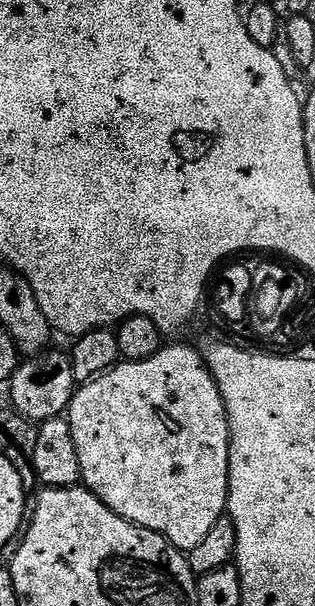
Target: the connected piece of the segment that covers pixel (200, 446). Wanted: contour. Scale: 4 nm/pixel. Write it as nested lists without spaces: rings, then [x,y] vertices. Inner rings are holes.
[[[184,344],[161,346],[154,355],[145,360],[130,360],[117,363],[116,367],[97,376],[95,380],[81,383],[72,394],[72,400],[66,409],[66,419],[74,434],[74,446],[78,446],[78,462],[82,462],[80,479],[83,487],[93,492],[115,516],[129,520],[139,528],[148,528],[162,534],[171,544],[187,554],[214,530],[214,522],[225,515],[228,506],[228,415],[222,402],[222,394],[208,373],[203,355]]]

